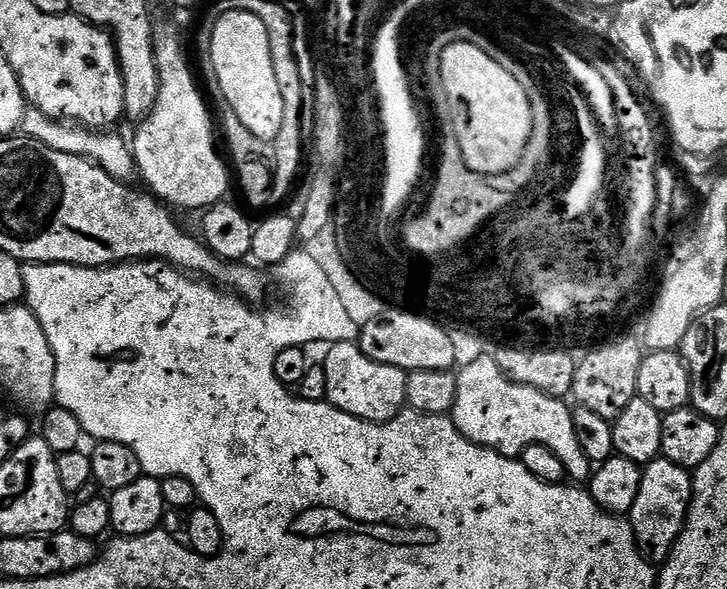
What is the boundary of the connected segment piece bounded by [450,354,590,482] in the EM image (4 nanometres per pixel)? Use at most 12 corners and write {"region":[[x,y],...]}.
{"region":[[491,354],[459,369],[450,413],[470,442],[546,446],[573,481],[590,465],[563,399],[510,382]]}

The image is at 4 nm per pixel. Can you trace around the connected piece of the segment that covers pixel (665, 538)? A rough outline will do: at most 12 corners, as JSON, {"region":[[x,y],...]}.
{"region":[[643,465],[630,523],[638,550],[663,566],[692,504],[689,469]]}

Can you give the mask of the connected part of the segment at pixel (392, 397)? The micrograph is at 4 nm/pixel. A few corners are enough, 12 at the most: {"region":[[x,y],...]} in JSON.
{"region":[[340,338],[326,400],[371,424],[405,411],[408,373]]}

